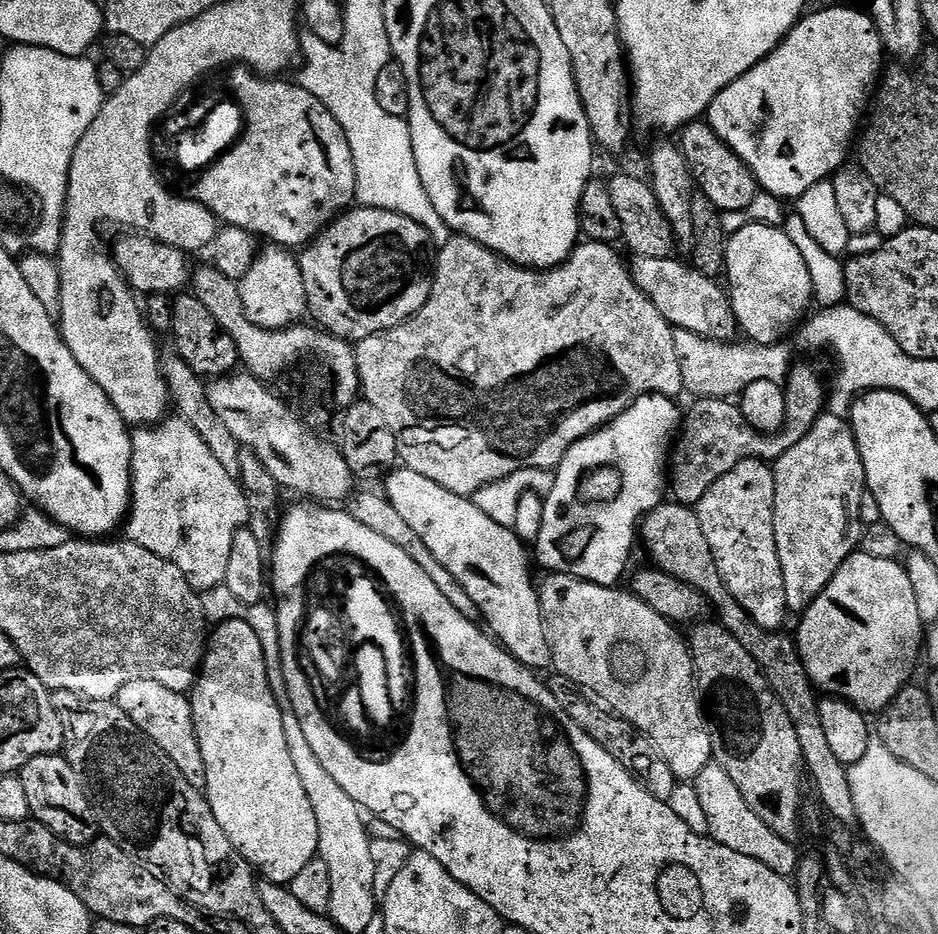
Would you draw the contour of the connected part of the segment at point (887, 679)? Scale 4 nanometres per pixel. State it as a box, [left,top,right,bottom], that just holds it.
[794,550,922,714]

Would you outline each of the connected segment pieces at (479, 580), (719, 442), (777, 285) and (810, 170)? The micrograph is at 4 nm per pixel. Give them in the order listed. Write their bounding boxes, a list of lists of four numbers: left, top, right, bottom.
[[382,466,552,669],[670,362,826,506],[726,222,813,346],[706,8,884,202]]

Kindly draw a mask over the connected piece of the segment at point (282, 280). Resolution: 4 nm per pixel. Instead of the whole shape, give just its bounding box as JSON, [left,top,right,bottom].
[240,246,308,330]

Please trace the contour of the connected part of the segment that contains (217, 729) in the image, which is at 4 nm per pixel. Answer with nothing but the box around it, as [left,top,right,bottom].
[190,619,320,886]

